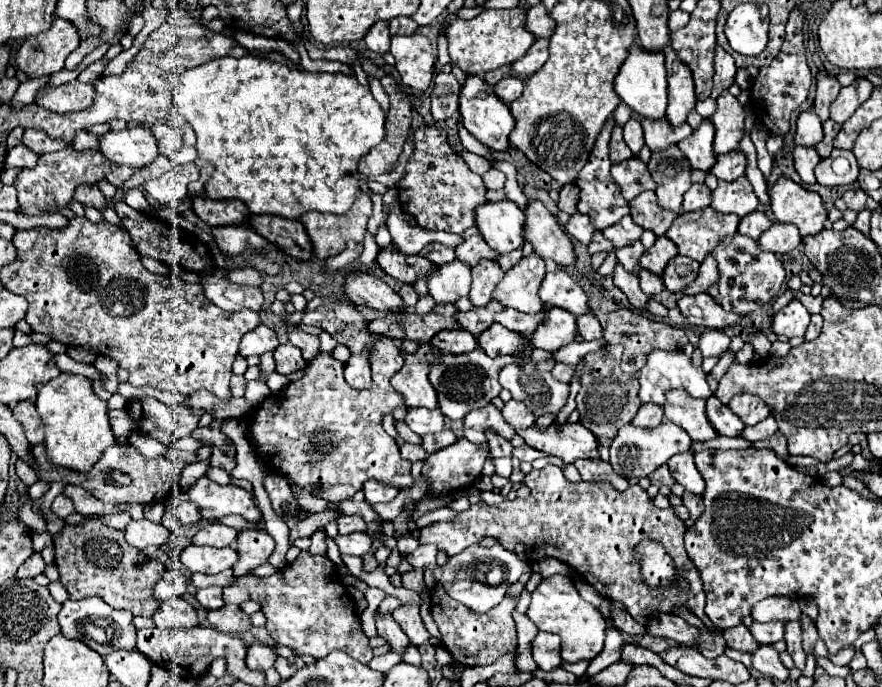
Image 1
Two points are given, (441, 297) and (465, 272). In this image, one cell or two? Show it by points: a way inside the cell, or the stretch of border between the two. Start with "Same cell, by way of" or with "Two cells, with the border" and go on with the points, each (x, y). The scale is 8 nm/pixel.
Same cell, by way of (456, 288)

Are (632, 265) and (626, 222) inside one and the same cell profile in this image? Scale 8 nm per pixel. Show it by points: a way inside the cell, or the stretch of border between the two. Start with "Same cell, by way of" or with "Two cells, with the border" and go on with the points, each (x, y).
Two cells, with the border (614, 250), (619, 250), (623, 247), (631, 246), (633, 243), (640, 242)

